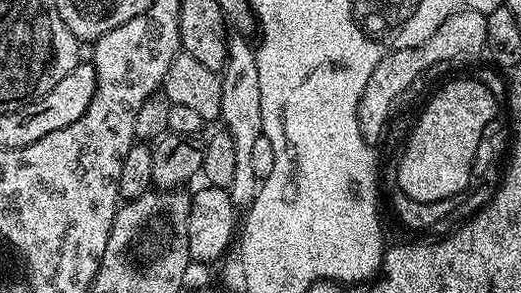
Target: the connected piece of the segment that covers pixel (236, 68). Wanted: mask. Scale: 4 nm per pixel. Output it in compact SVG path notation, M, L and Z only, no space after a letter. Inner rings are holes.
M240 32L228 35L225 66L219 73L221 79L220 125L235 140L235 180L229 185L229 195L234 206L247 208L255 200L259 180L251 165L251 147L259 140L263 128L263 100L259 92L259 64L254 43Z

